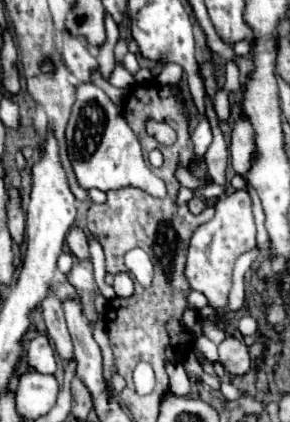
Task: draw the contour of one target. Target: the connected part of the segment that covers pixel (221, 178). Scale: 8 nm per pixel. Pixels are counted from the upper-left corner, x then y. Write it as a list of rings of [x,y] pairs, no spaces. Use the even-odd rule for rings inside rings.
[[[207,99],[207,117],[209,117],[209,123],[213,127],[213,143],[207,149],[205,161],[207,161],[207,167],[209,167],[211,179],[219,185],[225,185],[225,167],[227,167],[229,151],[227,151],[227,143],[225,143],[225,139],[223,139],[219,127],[217,127],[217,115],[215,115],[209,99]]]

